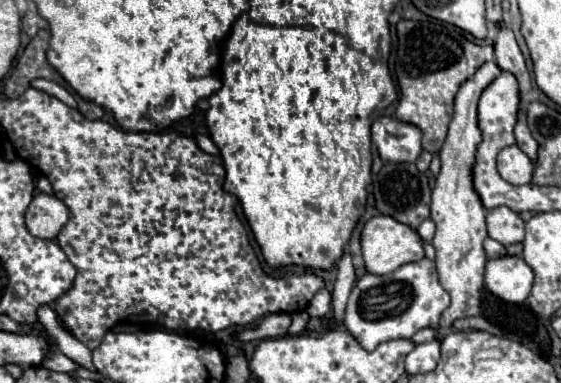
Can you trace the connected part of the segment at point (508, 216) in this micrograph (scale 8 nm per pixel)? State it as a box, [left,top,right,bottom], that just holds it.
[486,207,524,245]

